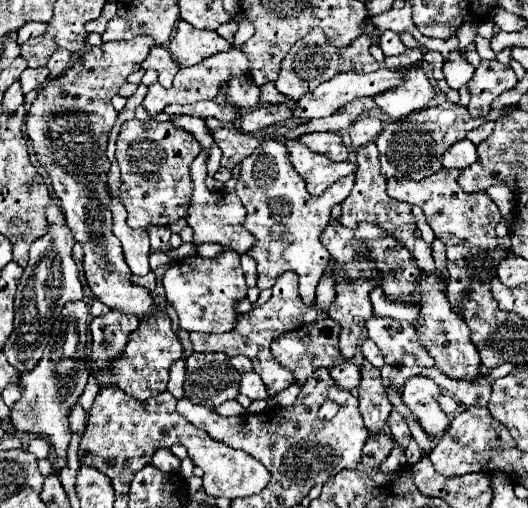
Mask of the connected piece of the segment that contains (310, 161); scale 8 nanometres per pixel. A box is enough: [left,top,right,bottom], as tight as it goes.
[285,140,357,196]

